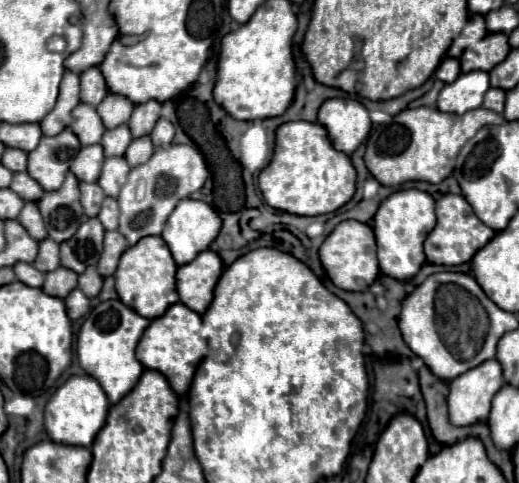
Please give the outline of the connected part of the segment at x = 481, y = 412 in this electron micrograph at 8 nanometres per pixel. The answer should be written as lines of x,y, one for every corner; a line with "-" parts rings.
491,358
477,368
467,370
449,382
449,420
455,426
469,426
479,420
487,420
491,400
503,386
501,362

